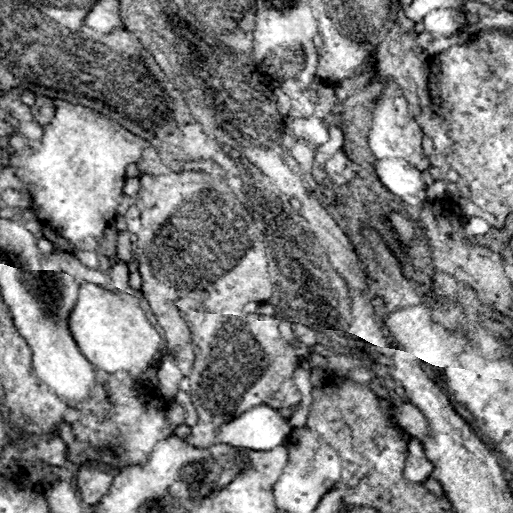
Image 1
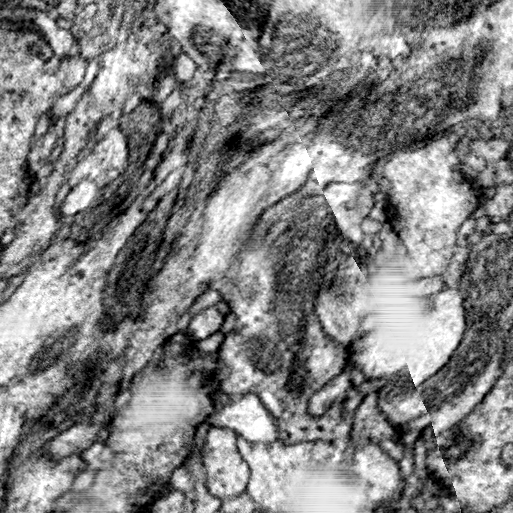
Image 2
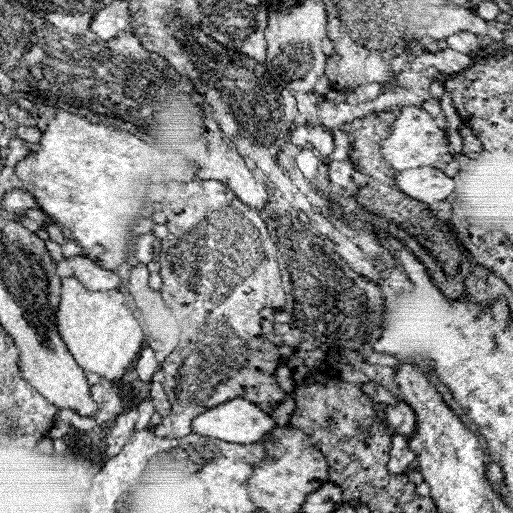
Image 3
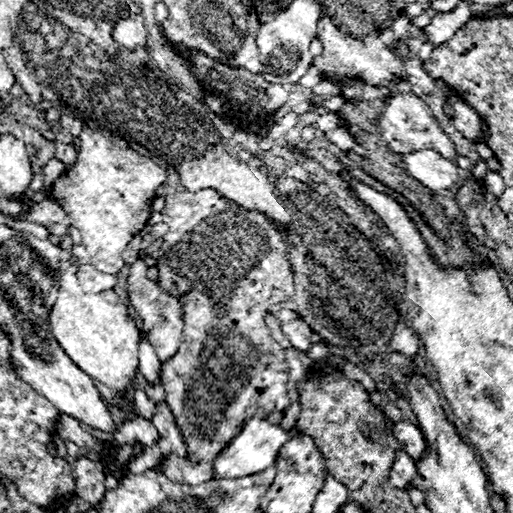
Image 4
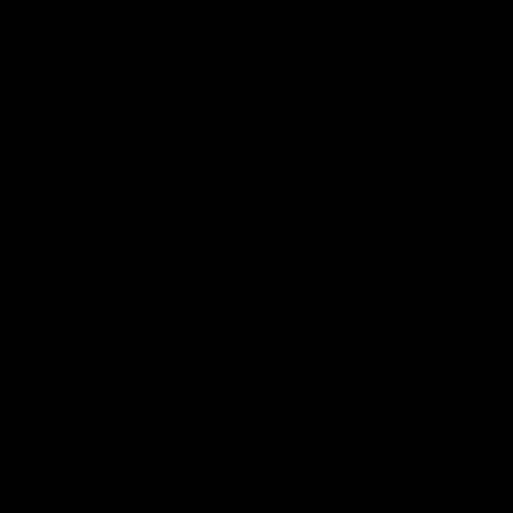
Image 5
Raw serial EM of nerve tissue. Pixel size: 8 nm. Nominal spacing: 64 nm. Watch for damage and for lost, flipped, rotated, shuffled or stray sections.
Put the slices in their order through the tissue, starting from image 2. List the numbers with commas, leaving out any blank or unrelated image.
2, 4, 3, 1

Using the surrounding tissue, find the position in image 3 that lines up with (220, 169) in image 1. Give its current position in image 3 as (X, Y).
(241, 180)

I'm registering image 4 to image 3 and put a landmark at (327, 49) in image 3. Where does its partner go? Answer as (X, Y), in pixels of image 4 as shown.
(313, 44)

